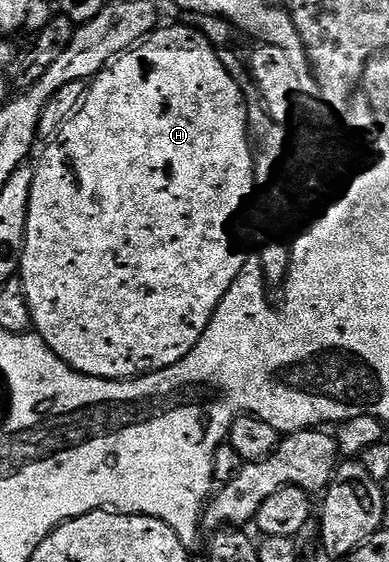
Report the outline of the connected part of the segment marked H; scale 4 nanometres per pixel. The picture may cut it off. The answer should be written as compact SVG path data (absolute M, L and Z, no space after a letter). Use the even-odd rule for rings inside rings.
M172 24L169 28L158 29L157 32L155 29L155 32L149 35L147 41L139 45L138 50L125 52L122 58L115 61L114 66L109 67L107 71L99 72L88 84L86 102L82 106L82 110L78 110L78 114L70 122L66 122L66 126L62 126L62 130L57 136L53 136L51 140L47 141L45 148L48 149L41 154L40 161L35 161L34 164L36 173L34 174L34 186L30 190L30 202L28 203L28 233L24 239L24 252L20 256L20 271L18 273L18 280L22 285L22 294L28 299L28 309L32 315L32 328L35 335L41 336L50 346L50 350L54 350L54 354L66 361L75 372L81 372L83 376L97 376L103 380L135 380L137 376L148 376L152 372L182 362L182 358L186 358L186 354L190 354L190 350L194 350L194 346L202 338L206 326L210 326L222 298L226 298L226 290L230 290L234 278L238 278L246 259L243 244L244 232L240 227L243 224L245 227L246 216L244 220L244 211L247 210L248 203L252 200L252 192L255 193L257 187L254 170L252 169L252 159L250 158L250 146L248 145L248 110L244 93L236 85L234 78L230 78L230 74L222 66L218 54L210 46L210 42L206 42L206 38L200 35L195 27L187 28L184 24Z

